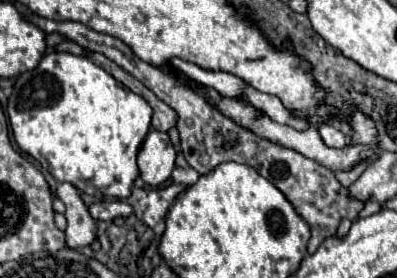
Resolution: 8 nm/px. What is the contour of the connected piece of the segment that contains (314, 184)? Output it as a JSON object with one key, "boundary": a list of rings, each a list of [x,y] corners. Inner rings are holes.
{"boundary":[[[31,17],[31,21],[37,27],[41,27],[45,33],[57,31],[57,33],[65,35],[67,39],[79,43],[81,47],[89,49],[89,51],[103,53],[107,59],[115,61],[121,69],[125,69],[135,79],[139,79],[145,87],[149,87],[161,101],[165,101],[179,117],[177,119],[177,129],[179,129],[179,135],[181,135],[181,151],[183,151],[187,163],[195,171],[199,171],[201,175],[209,173],[211,169],[215,169],[219,163],[225,163],[225,161],[235,161],[235,163],[245,163],[245,165],[255,167],[259,175],[269,179],[283,195],[287,195],[287,199],[293,203],[297,213],[307,221],[307,225],[311,229],[309,253],[317,251],[317,247],[327,237],[337,233],[339,221],[343,217],[347,217],[351,221],[357,219],[357,213],[361,211],[363,201],[351,199],[347,189],[335,179],[333,171],[329,171],[327,167],[319,165],[313,159],[307,159],[305,155],[301,155],[301,153],[297,153],[293,149],[285,149],[281,145],[275,145],[275,143],[271,143],[267,139],[257,137],[249,129],[243,129],[243,127],[235,125],[231,119],[227,119],[217,109],[213,109],[201,93],[197,93],[191,87],[183,85],[175,75],[137,59],[137,55],[133,55],[133,51],[129,51],[129,47],[125,43],[121,43],[119,39],[115,39],[111,35],[97,33],[97,31],[85,27],[83,23],[75,23],[75,21],[59,21],[59,23],[55,23],[55,21],[43,19],[43,17]]]}

